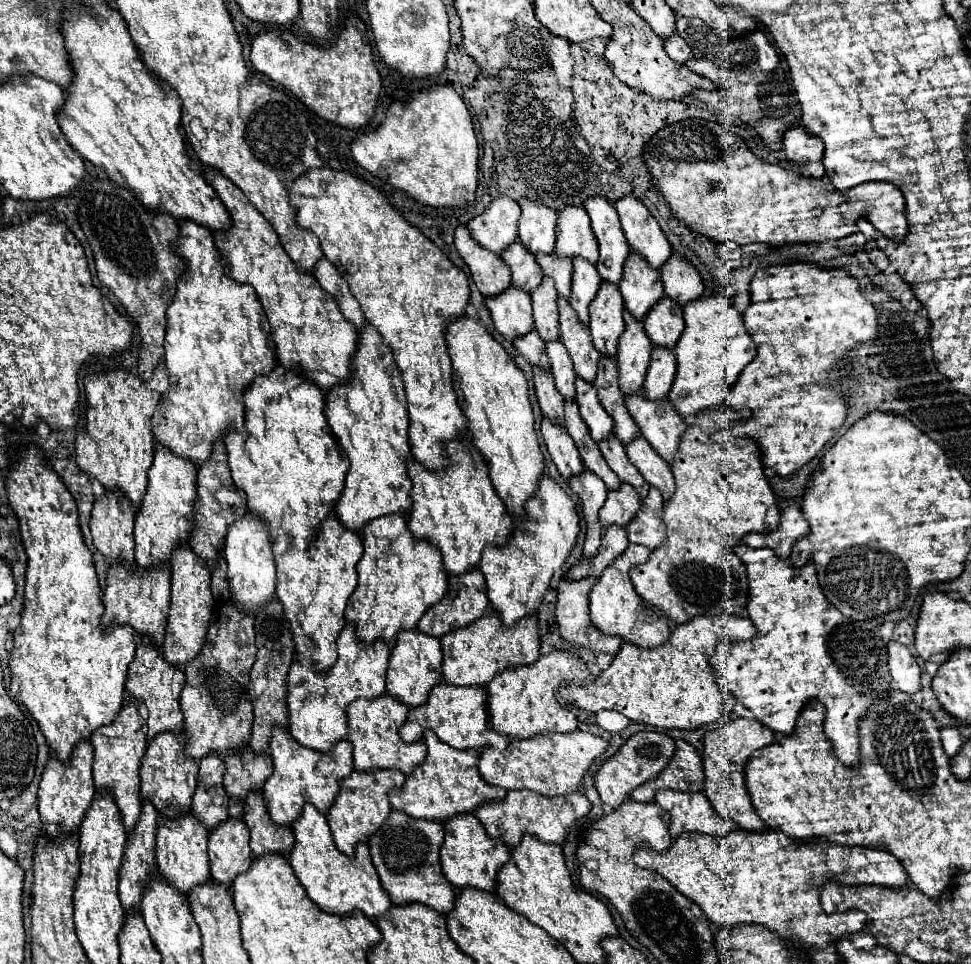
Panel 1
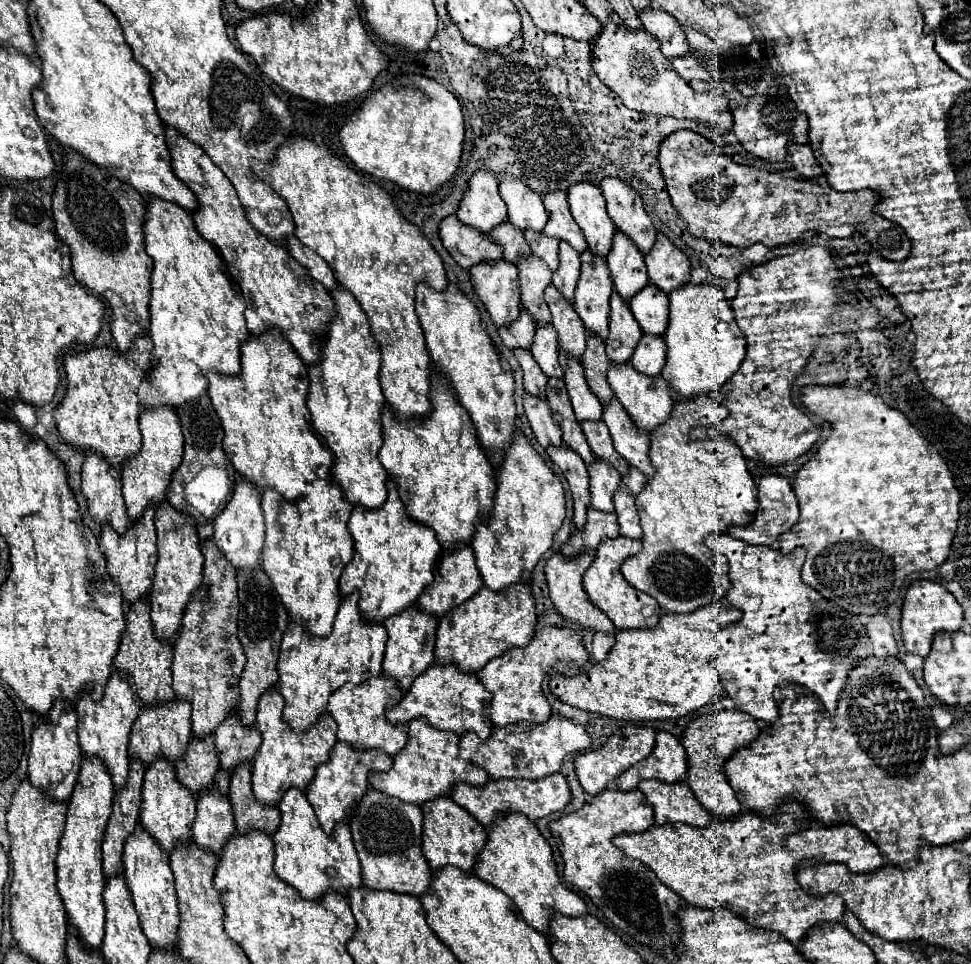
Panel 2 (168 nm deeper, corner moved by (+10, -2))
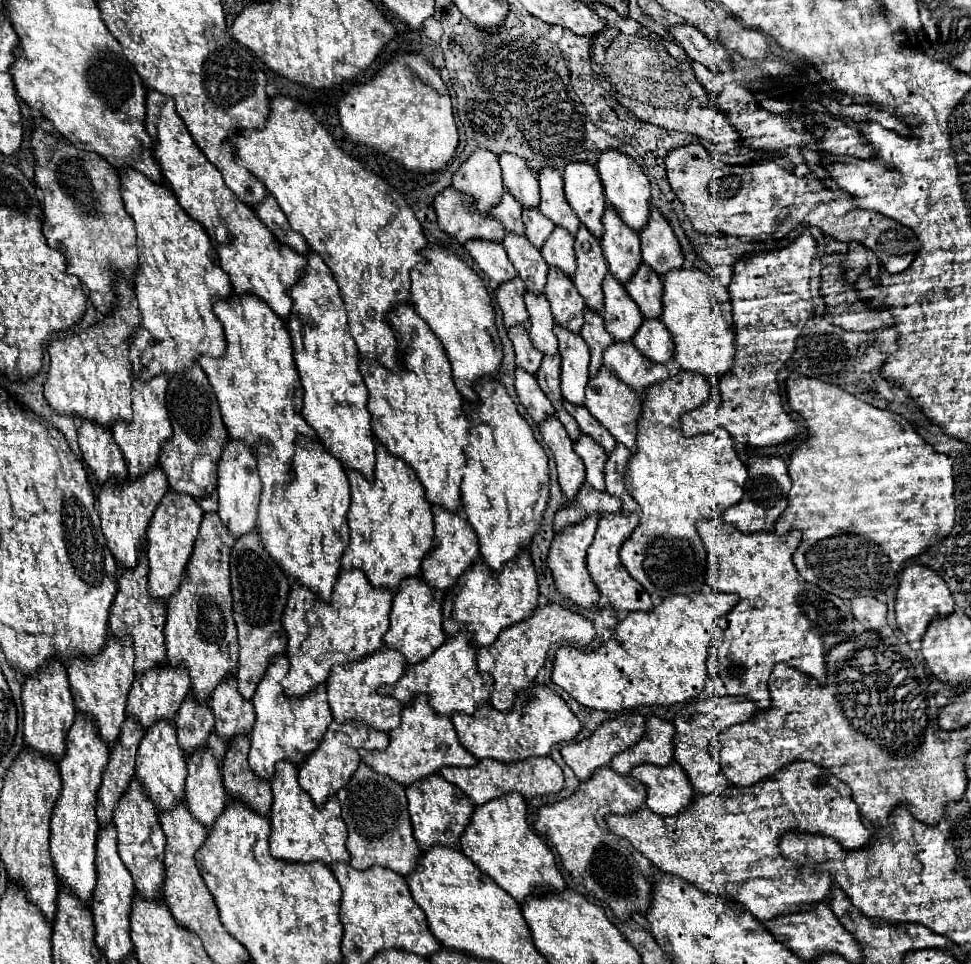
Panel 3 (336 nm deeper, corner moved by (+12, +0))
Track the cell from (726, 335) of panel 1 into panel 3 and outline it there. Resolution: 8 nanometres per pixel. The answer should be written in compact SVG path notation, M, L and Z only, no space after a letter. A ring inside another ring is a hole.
M670 270L664 274L662 322L674 340L674 362L682 372L722 378L734 364L736 334L728 290L718 278L702 270Z

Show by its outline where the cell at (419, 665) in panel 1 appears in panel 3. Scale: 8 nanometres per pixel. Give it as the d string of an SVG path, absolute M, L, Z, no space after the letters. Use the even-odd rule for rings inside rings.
M410 578L410 582L402 582L402 590L394 596L392 612L390 612L390 628L384 634L384 648L398 650L408 666L420 664L432 656L436 648L446 642L442 634L442 596L440 590L430 590L420 578Z

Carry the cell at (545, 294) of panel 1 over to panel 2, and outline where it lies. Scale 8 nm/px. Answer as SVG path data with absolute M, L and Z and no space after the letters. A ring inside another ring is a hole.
M524 256L520 264L516 264L520 272L520 290L522 290L522 306L536 318L536 324L550 322L550 310L544 302L544 290L550 284L552 270L538 256Z

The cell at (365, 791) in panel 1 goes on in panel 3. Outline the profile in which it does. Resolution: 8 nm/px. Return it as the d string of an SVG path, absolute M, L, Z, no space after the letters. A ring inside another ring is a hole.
M334 720L324 734L322 746L318 750L314 750L314 754L310 754L310 758L306 758L306 762L302 762L302 766L298 768L298 782L310 794L310 798L314 800L316 806L324 806L328 802L328 798L334 796L344 784L348 784L352 774L358 770L358 766L360 766L358 749L363 748L372 752L386 750L388 742L390 742L388 734L370 730L370 726L367 724L362 722L340 724Z

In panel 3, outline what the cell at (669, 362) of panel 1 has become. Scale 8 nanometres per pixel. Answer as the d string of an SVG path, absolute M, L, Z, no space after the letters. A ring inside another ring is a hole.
M644 320L632 344L642 352L644 358L656 364L666 364L674 354L670 332L666 330L666 326L662 326L662 320Z

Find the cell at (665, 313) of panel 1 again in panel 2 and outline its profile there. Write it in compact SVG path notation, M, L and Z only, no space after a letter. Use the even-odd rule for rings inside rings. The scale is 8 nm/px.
M648 284L630 298L630 310L642 332L662 336L668 326L668 296L654 284Z

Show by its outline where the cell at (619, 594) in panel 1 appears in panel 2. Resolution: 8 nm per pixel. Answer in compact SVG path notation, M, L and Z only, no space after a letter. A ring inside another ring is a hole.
M618 536L618 538L604 538L596 550L596 558L592 562L592 566L586 570L584 574L584 588L592 600L592 604L596 604L612 622L618 630L632 630L632 628L652 628L658 624L660 616L662 616L662 608L658 606L658 602L632 588L624 576L620 574L620 564L624 562L624 558L638 554L642 550L642 542L640 540L632 540L626 536Z

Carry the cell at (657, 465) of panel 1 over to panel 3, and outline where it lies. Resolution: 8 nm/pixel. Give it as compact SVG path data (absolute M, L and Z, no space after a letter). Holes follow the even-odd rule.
M600 368L600 372L588 380L586 388L586 408L590 414L620 442L624 444L630 452L636 452L636 434L638 434L638 420L642 414L642 402L634 390L630 390L624 382L620 382L608 368Z

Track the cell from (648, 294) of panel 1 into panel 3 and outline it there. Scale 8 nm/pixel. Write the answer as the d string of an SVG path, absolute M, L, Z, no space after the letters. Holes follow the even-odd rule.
M608 206L602 218L604 234L602 234L602 250L608 262L610 274L620 282L626 284L642 264L640 254L640 238L634 230L630 230L618 214Z

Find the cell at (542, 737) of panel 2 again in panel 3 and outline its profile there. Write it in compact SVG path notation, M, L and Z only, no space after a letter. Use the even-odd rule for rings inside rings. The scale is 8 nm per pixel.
M534 686L530 696L528 698L518 698L514 708L506 714L502 714L502 712L494 710L490 704L486 704L478 712L478 718L470 718L468 714L454 714L452 724L458 732L460 744L470 754L474 754L478 760L490 758L490 760L498 760L498 762L520 762L520 760L528 760L528 758L534 758L534 756L550 756L552 746L556 746L560 742L572 742L576 738L576 734L580 732L580 728L582 728L580 720L566 706L566 702L546 686Z

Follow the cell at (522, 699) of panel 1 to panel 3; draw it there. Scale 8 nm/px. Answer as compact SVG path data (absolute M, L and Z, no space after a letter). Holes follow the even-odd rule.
M546 604L544 608L534 610L534 618L520 622L518 626L510 626L498 636L494 646L486 646L486 650L478 650L476 662L478 670L488 672L494 680L494 692L490 696L490 704L500 712L510 712L520 692L530 692L536 682L538 670L544 666L550 644L562 642L576 650L586 648L594 638L594 626L580 614L574 614L558 604Z

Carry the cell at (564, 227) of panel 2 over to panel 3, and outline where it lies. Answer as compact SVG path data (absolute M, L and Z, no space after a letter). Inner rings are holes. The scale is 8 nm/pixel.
M546 168L538 174L538 180L540 180L540 194L542 194L538 210L556 226L576 236L580 222L578 218L574 218L574 212L570 212L570 206L566 206L566 198L562 194L562 172L554 168Z

